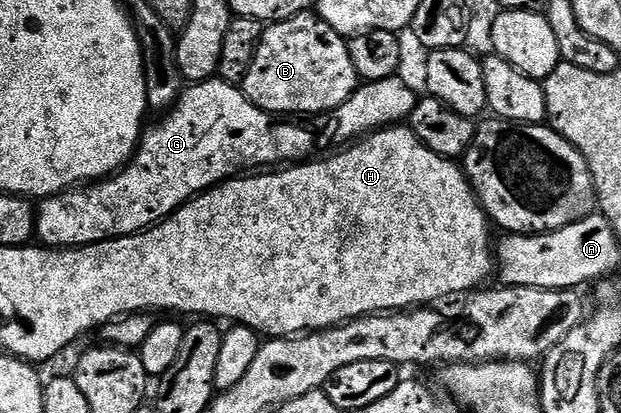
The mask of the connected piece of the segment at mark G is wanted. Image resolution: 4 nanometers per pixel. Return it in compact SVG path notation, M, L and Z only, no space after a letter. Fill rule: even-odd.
M219 77L185 86L172 110L161 119L164 120L153 127L151 124L140 136L136 154L127 167L120 168L115 175L39 200L35 238L43 246L53 249L85 247L107 239L121 239L124 235L137 235L140 231L155 227L202 191L237 178L241 173L272 169L277 165L295 165L307 160L316 147L315 137L306 128L299 127L296 124L299 122L276 121L280 123L272 127L273 116L269 112L251 103L239 86L225 83Z

